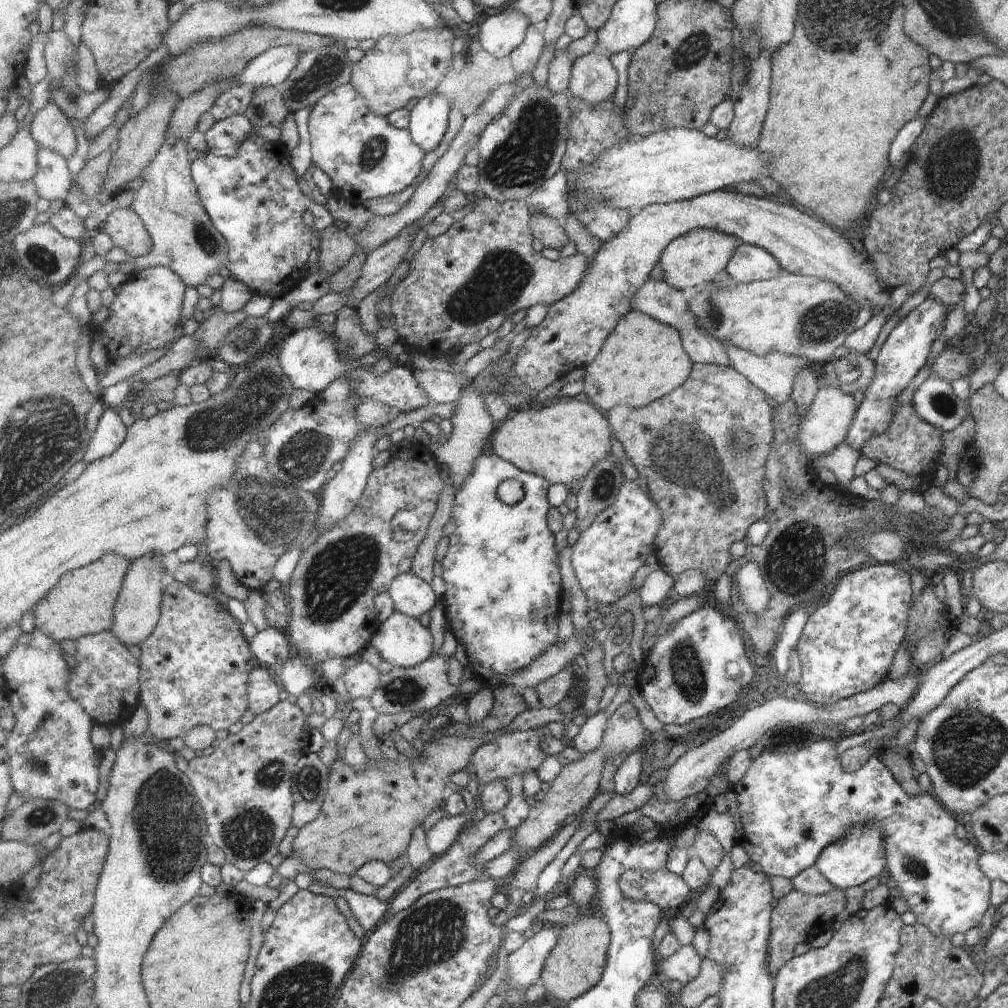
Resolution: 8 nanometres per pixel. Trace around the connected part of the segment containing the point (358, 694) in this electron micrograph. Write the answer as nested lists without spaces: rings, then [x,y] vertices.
[[[361,661],[354,668],[350,668],[350,671],[347,671],[344,676],[345,692],[350,699],[372,699],[382,682],[380,670],[366,661]]]

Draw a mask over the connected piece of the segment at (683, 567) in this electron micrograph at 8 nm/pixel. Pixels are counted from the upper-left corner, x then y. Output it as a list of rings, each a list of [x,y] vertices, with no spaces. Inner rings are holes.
[[[696,363],[691,380],[688,380],[687,384],[680,386],[669,396],[650,404],[648,407],[635,408],[626,406],[626,404],[618,404],[616,408],[610,410],[608,417],[615,436],[623,443],[625,452],[632,458],[632,462],[638,468],[639,473],[648,480],[652,497],[664,512],[664,522],[662,522],[662,530],[660,530],[658,540],[656,540],[656,549],[662,564],[668,567],[672,576],[684,574],[692,568],[702,570],[708,579],[704,590],[711,589],[712,584],[716,582],[716,578],[724,572],[726,564],[730,562],[730,546],[738,540],[742,541],[746,530],[750,528],[750,524],[763,520],[764,516],[767,515],[767,493],[762,490],[762,478],[764,478],[764,464],[767,464],[766,456],[768,456],[772,436],[774,436],[772,410],[773,408],[766,402],[766,396],[764,396],[762,390],[742,374],[736,372],[736,369],[707,363]]]

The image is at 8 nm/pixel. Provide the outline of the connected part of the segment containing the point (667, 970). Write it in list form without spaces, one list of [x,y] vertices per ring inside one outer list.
[[[683,946],[671,958],[660,958],[660,980],[677,980],[688,985],[702,974],[704,960],[694,946]]]

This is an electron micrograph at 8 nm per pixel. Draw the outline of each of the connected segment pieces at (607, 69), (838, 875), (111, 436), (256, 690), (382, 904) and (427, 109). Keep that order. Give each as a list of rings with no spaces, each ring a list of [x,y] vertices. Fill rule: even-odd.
[[[594,50],[574,62],[570,97],[598,106],[615,98],[618,86],[620,74],[608,55]]]
[[[876,824],[856,825],[844,832],[836,842],[828,844],[820,852],[815,864],[818,872],[836,889],[847,888],[864,884],[871,878],[878,877],[886,867],[886,842],[876,828]]]
[[[108,407],[82,461],[89,465],[116,454],[126,442],[128,430],[129,427],[124,424],[119,412]]]
[[[257,665],[250,676],[250,711],[257,716],[270,712],[281,702],[280,692],[284,690],[277,672],[263,665]]]
[[[316,884],[309,886],[311,892],[327,895],[331,898],[337,899],[339,897],[346,898],[346,902],[350,904],[352,912],[355,914],[355,918],[366,929],[372,930],[374,926],[384,918],[384,914],[388,912],[388,904],[386,901],[379,900],[372,896],[364,896],[364,894],[358,894],[351,889],[348,890],[336,890],[332,887],[324,886],[324,884]]]
[[[436,92],[420,99],[411,111],[409,130],[414,140],[426,148],[426,152],[436,150],[446,138],[450,124],[452,102],[442,93]]]

